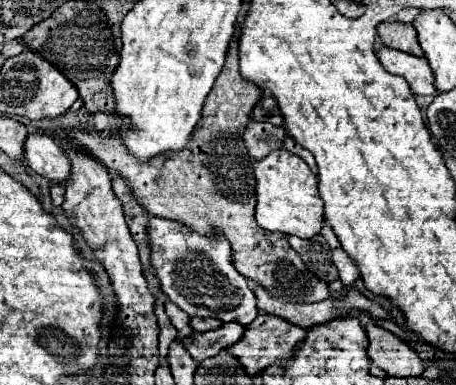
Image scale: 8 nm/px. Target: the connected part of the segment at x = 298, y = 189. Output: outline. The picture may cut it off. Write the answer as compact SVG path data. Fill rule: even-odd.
M285 147L271 151L265 159L255 161L253 173L257 179L257 225L267 231L281 231L287 235L297 235L309 239L321 231L323 225L323 201L317 191L317 177L311 173L309 165L299 157L289 153Z

